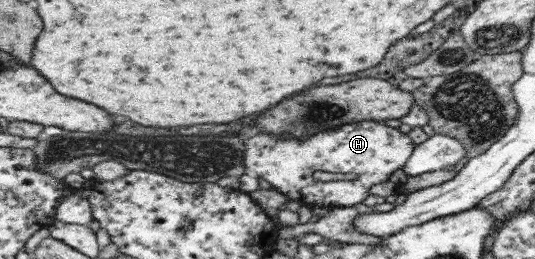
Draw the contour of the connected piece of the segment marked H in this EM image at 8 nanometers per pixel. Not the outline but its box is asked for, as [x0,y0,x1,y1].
[245,121,413,209]

